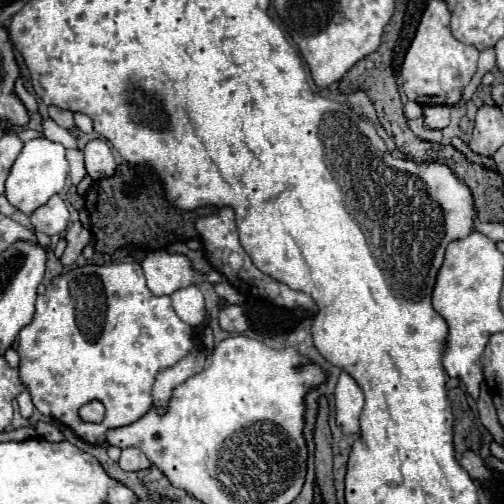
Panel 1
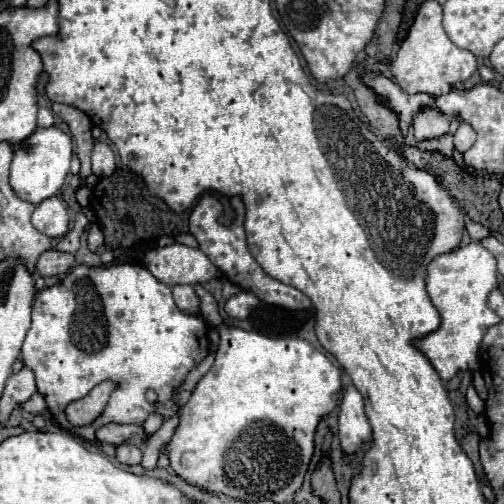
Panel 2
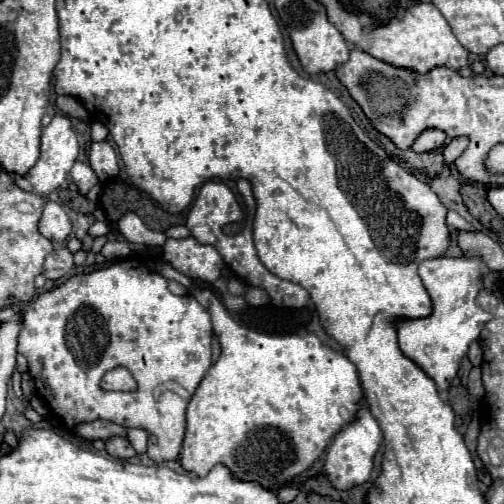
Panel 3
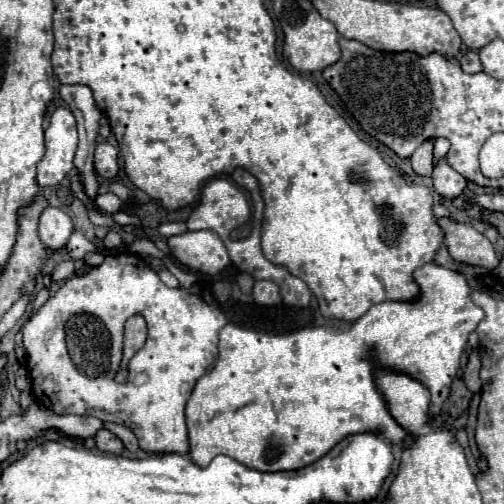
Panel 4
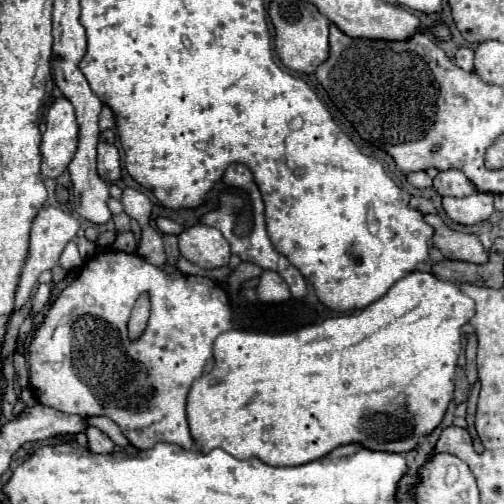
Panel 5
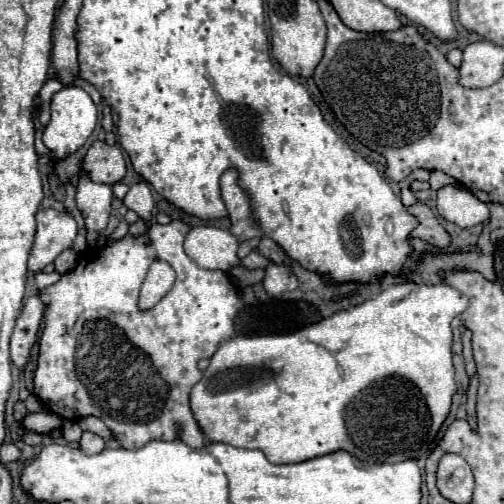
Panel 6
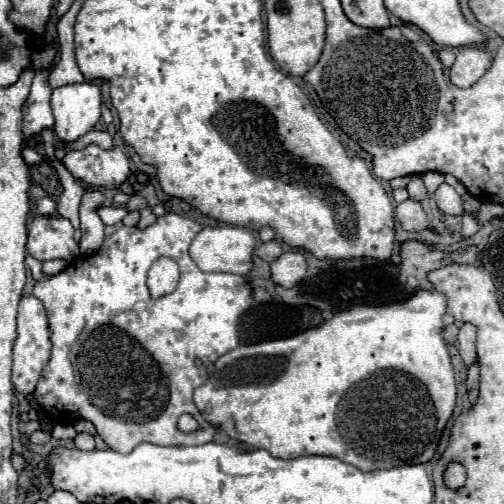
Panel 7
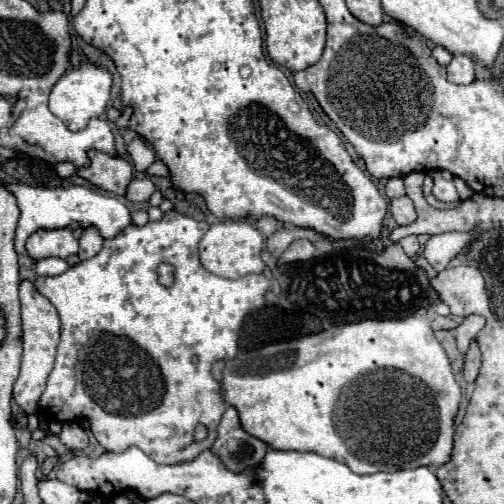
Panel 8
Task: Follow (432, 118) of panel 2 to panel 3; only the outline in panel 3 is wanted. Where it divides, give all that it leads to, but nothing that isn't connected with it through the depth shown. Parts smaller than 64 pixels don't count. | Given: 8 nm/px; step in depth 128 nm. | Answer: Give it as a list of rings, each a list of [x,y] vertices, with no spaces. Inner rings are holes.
[[[424,130],[424,132],[416,138],[416,142],[414,142],[412,150],[414,150],[414,152],[418,152],[418,154],[438,150],[438,148],[442,148],[444,138],[446,138],[446,134],[444,134],[444,132],[440,132],[440,130]]]

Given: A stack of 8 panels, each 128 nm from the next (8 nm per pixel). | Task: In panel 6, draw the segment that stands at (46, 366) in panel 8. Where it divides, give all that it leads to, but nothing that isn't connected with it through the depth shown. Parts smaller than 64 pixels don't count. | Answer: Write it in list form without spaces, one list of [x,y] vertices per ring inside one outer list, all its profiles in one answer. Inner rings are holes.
[[[32,296],[24,302],[24,308],[16,320],[16,328],[10,340],[10,352],[12,352],[12,364],[18,370],[24,370],[30,360],[30,352],[32,346],[36,344],[38,328],[42,322],[42,312],[44,312],[42,300],[38,296]]]

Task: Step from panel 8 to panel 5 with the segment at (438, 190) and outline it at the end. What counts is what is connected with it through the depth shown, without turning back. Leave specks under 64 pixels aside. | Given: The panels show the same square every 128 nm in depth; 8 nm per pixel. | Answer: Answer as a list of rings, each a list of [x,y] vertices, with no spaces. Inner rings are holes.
[[[474,192],[464,198],[444,196],[442,206],[452,222],[472,226],[486,220],[492,214],[492,194]]]

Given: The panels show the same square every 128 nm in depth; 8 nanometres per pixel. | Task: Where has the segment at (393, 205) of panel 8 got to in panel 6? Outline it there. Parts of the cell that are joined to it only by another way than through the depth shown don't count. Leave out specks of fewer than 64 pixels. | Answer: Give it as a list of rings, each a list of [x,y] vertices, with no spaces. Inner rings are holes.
[[[416,202],[416,204],[408,206],[406,210],[408,210],[412,216],[418,218],[418,226],[412,230],[412,236],[422,238],[424,242],[428,242],[430,246],[440,248],[440,250],[446,248],[446,246],[450,244],[450,236],[448,236],[448,232],[438,224],[436,216],[432,214],[432,210],[430,210],[426,204]]]

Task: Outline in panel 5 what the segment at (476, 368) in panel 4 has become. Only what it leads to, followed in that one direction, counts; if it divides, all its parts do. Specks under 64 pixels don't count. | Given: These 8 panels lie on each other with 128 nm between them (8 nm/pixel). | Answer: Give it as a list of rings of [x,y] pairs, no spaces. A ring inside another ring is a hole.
[[[474,334],[468,336],[468,344],[466,344],[466,376],[468,376],[470,384],[474,384],[478,380],[478,372],[476,372],[476,336]]]

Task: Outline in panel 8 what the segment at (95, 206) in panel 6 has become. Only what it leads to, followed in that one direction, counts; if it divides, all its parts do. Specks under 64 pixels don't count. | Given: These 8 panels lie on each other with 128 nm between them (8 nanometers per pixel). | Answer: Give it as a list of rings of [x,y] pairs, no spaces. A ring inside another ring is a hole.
[[[86,228],[82,232],[82,238],[80,238],[80,252],[78,252],[78,258],[80,260],[88,260],[92,256],[96,256],[102,248],[102,236],[98,234],[96,228]]]

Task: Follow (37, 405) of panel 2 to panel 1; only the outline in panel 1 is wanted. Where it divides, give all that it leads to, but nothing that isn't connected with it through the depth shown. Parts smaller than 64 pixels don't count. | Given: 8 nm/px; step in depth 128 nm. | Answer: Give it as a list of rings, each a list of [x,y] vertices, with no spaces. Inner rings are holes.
[[[22,392],[22,394],[18,396],[18,406],[20,406],[20,414],[22,414],[24,418],[30,418],[30,414],[34,412],[34,404],[32,404],[32,398],[30,398],[28,392]]]

